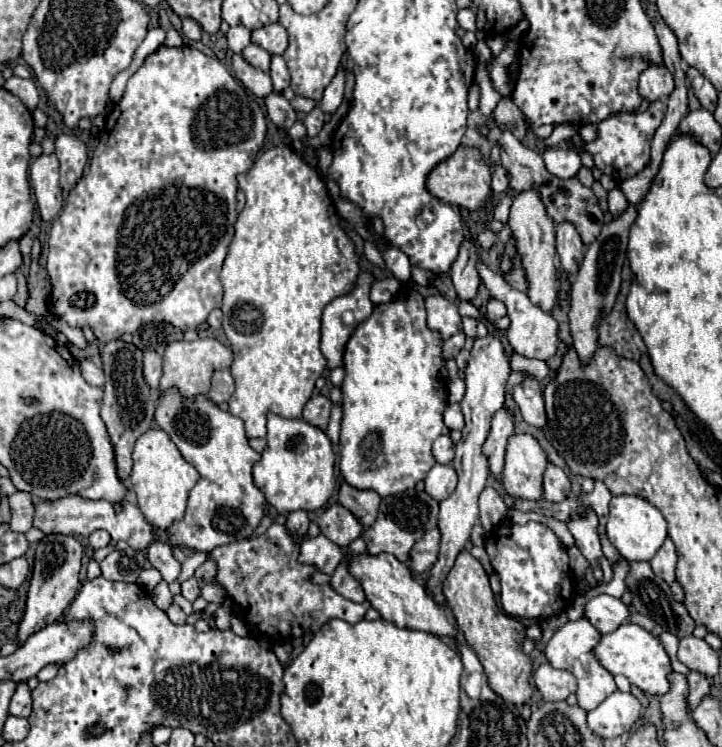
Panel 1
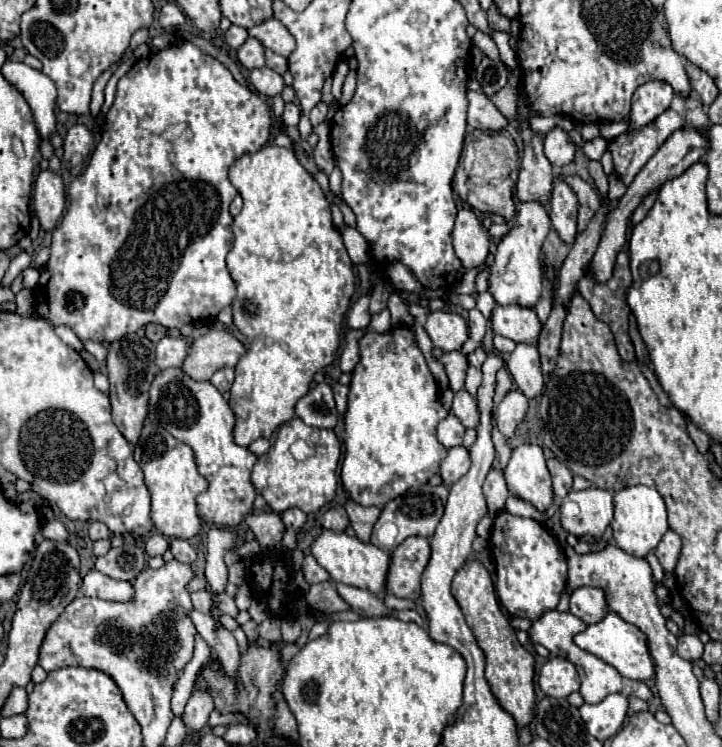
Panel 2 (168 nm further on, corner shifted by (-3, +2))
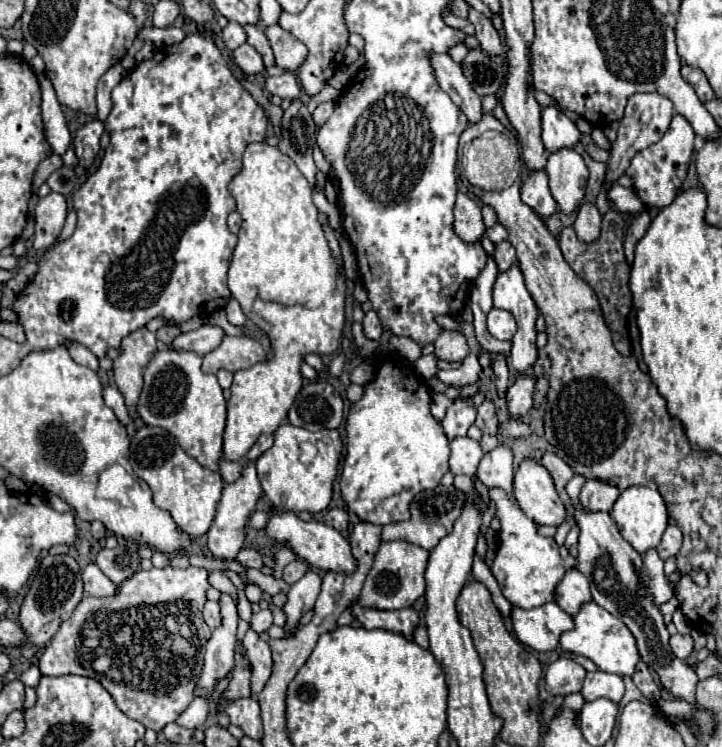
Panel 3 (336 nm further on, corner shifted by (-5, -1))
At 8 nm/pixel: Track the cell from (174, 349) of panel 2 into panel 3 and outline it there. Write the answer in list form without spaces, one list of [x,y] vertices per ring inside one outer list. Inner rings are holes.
[[[202,324],[198,330],[180,334],[172,346],[174,348],[192,348],[194,352],[200,352],[202,356],[208,354],[210,350],[214,350],[222,338],[226,336],[226,332],[220,326],[212,326],[212,324]]]

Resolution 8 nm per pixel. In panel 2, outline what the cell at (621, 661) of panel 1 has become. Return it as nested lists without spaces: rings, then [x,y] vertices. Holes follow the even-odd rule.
[[[610,611],[600,623],[588,625],[586,631],[582,631],[574,637],[574,643],[580,649],[596,655],[604,663],[612,665],[622,677],[628,677],[634,681],[650,681],[656,675],[656,665],[654,665],[654,659],[650,655],[646,635],[638,627],[634,627],[634,625],[626,623],[622,617],[618,617],[618,613]]]

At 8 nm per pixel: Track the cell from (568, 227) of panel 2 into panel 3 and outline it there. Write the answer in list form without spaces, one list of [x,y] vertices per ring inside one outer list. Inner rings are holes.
[[[560,148],[548,154],[546,172],[558,210],[564,214],[574,212],[584,198],[588,180],[588,166],[584,164],[584,158],[574,148]]]

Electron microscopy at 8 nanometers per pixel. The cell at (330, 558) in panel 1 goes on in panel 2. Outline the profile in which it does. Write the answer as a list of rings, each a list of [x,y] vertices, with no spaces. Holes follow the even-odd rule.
[[[306,553],[302,571],[304,571],[304,577],[306,577],[308,583],[322,583],[322,581],[328,581],[330,579],[328,571],[318,565],[318,561],[316,561],[316,557],[312,553]]]

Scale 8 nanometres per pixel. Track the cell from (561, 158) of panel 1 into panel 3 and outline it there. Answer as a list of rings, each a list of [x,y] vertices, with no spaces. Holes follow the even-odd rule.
[[[554,104],[542,110],[542,142],[548,152],[556,148],[574,148],[580,140],[576,124]]]

